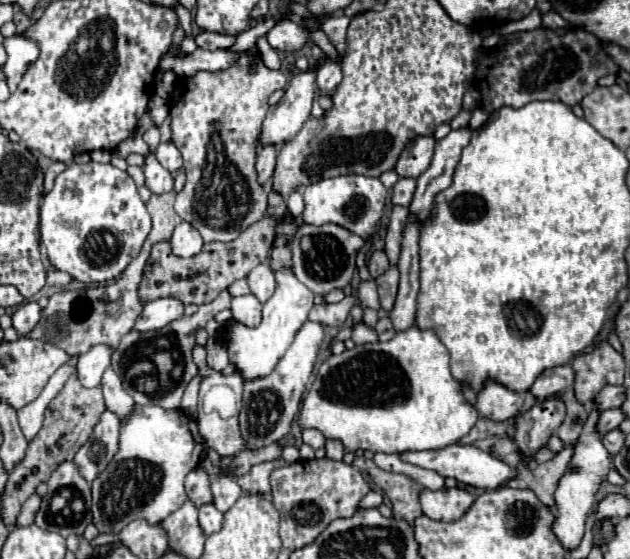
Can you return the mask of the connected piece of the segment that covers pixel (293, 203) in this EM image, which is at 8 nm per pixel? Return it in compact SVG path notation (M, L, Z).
M294 190L290 196L288 196L288 208L292 212L294 218L300 218L302 212L304 212L304 200L302 200L302 194L298 190Z

